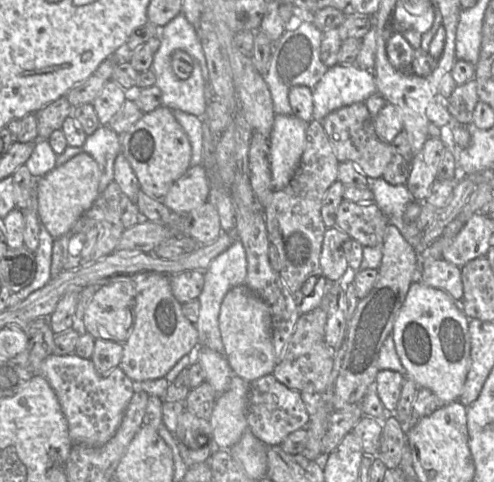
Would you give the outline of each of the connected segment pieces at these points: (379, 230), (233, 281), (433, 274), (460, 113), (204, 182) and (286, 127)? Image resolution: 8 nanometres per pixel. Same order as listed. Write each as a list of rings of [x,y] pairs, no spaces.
[[[343,199],[337,209],[335,226],[347,233],[351,239],[359,242],[363,247],[382,247],[385,229],[388,224],[388,218],[375,204],[374,200],[356,203]]]
[[[237,238],[231,246],[218,255],[204,271],[204,285],[198,297],[200,312],[195,327],[198,332],[198,344],[225,356],[224,345],[219,329],[219,313],[221,303],[227,292],[238,286],[245,284],[247,274],[247,259],[244,246]]]
[[[426,258],[417,279],[429,287],[444,290],[459,303],[463,297],[460,268],[444,259]]]
[[[474,78],[463,85],[457,85],[445,105],[450,115],[460,124],[471,126],[473,111],[478,103],[477,84]]]
[[[202,164],[190,167],[174,182],[162,202],[175,213],[190,213],[208,202],[210,181]]]
[[[292,115],[274,117],[269,136],[269,162],[274,191],[285,188],[299,166],[306,144],[307,124]]]

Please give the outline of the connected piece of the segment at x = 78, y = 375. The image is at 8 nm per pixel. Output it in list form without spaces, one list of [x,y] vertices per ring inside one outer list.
[[[75,353],[48,356],[42,362],[38,374],[48,381],[57,396],[73,445],[98,447],[107,443],[119,428],[136,390],[136,383],[120,367],[101,375],[91,359],[81,358]]]

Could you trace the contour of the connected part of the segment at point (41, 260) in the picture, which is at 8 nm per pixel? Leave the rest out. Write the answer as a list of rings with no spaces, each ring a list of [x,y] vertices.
[[[41,223],[39,233],[39,246],[34,252],[36,262],[35,277],[31,284],[21,289],[17,294],[21,300],[31,293],[45,286],[51,279],[52,249],[54,238]]]

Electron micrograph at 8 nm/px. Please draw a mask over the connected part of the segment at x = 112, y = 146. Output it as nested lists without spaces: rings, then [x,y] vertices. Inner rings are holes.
[[[108,125],[101,126],[87,136],[85,143],[80,147],[66,147],[65,151],[57,156],[56,167],[64,164],[79,153],[91,155],[101,171],[99,192],[102,193],[110,182],[114,180],[114,162],[121,152],[121,136],[115,133]]]

